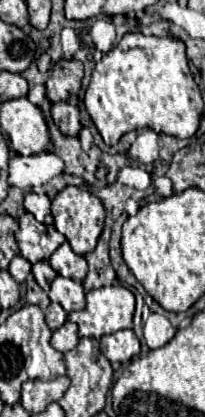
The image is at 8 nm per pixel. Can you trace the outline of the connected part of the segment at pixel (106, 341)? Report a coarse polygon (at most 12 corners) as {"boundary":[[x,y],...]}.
{"boundary":[[134,330],[100,339],[100,351],[112,364],[138,356]]}

